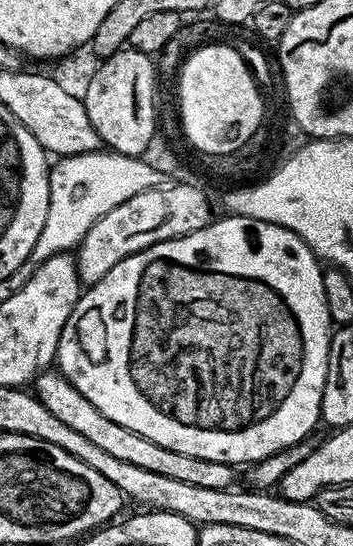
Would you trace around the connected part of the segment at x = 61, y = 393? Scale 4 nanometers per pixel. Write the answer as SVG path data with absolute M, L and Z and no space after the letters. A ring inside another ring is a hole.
M43 372L36 379L36 397L56 416L56 420L68 424L68 428L80 432L84 440L92 440L104 452L116 456L116 460L125 460L128 464L136 464L136 468L148 468L148 472L160 472L160 476L169 476L172 480L181 480L183 484L200 484L200 488L224 488L231 489L235 485L235 467L229 462L217 462L216 460L204 460L196 456L188 456L184 452L172 452L172 448L164 448L104 416L95 408L86 397L64 377L61 372Z

